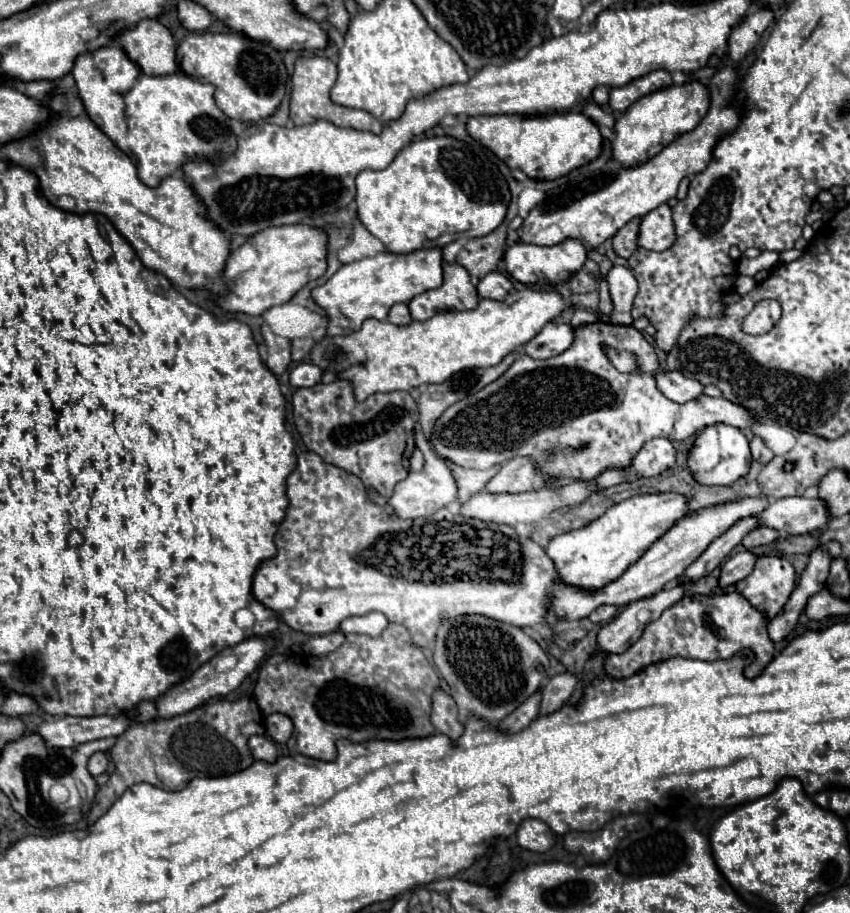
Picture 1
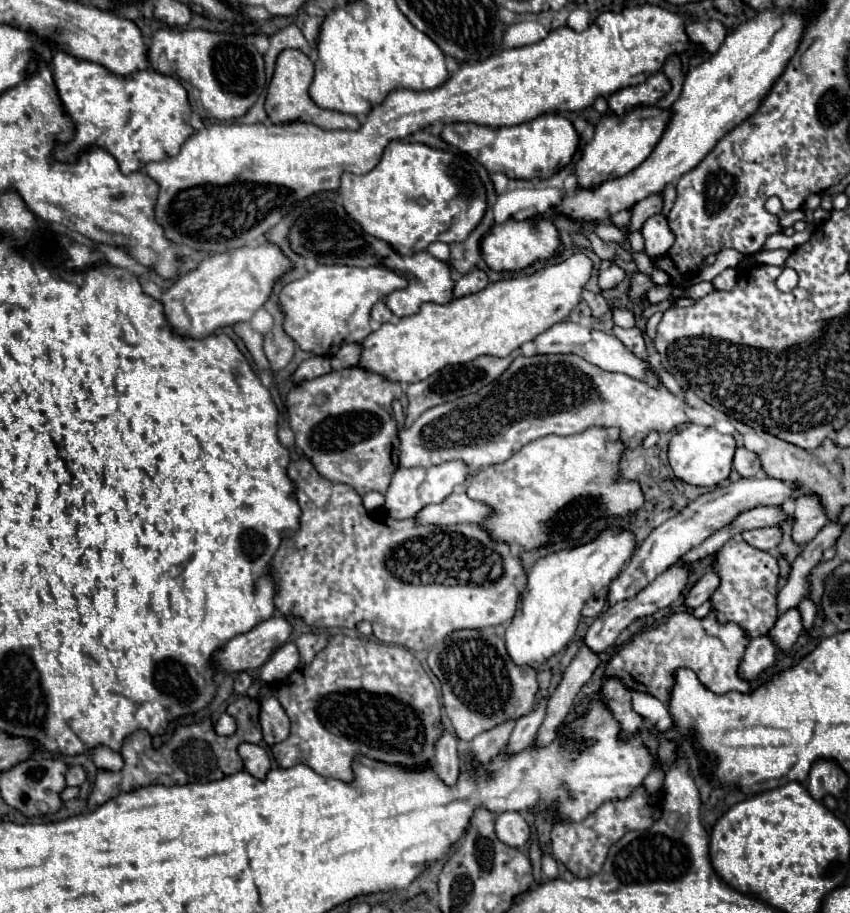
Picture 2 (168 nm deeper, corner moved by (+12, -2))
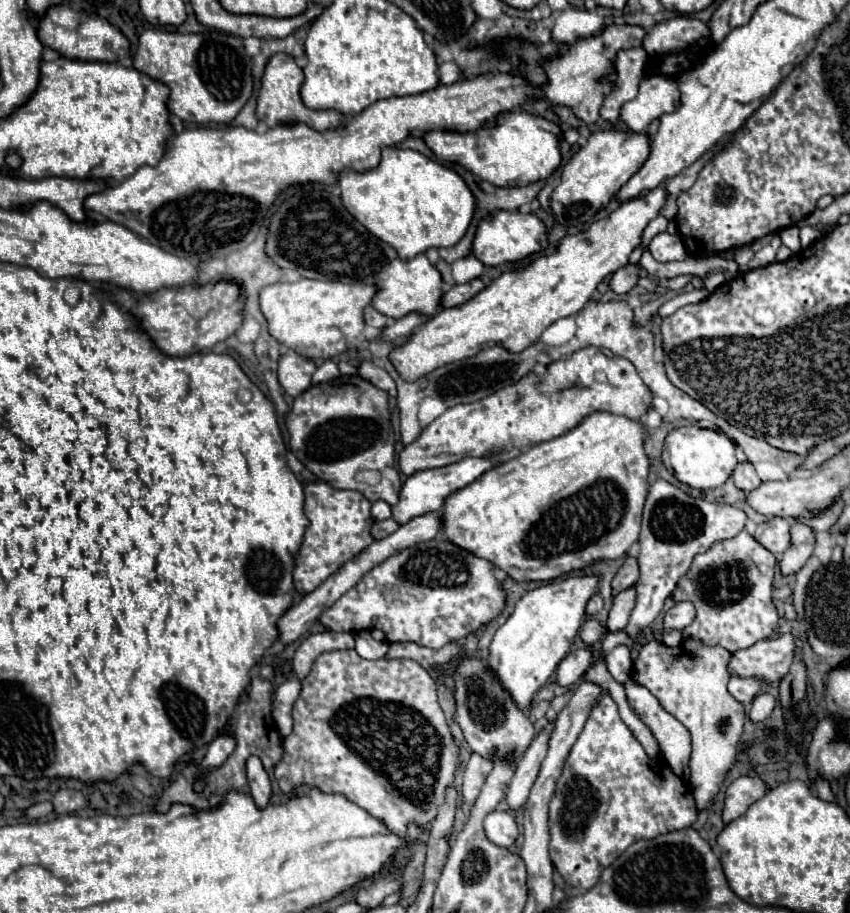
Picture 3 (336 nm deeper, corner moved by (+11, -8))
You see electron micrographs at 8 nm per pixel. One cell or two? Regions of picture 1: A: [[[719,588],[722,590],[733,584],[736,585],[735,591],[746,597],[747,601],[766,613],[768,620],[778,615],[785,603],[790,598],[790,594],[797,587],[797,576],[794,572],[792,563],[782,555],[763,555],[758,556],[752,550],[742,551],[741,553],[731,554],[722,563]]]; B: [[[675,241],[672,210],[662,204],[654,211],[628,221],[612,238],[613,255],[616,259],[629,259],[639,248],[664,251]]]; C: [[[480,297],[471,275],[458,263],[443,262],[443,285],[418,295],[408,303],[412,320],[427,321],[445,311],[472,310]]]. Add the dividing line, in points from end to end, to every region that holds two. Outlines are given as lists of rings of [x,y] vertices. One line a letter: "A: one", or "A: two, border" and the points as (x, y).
A: two, border (758, 556), (754, 562), (753, 569), (735, 584)
B: two, border (640, 218), (636, 240), (639, 247)
C: one

